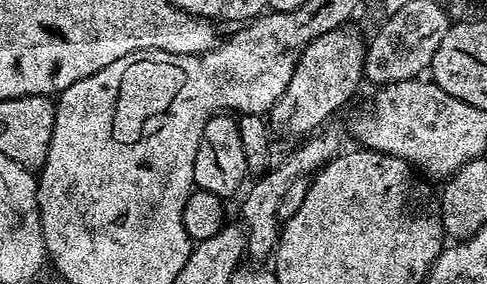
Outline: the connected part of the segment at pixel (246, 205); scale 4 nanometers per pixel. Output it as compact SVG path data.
M318 130L316 133L310 134L304 141L298 142L301 144L294 151L292 148L286 154L283 162L265 171L256 180L258 183L254 187L249 192L247 192L248 190L244 192L244 195L246 195L245 200L241 203L242 220L240 219L240 222L243 224L247 236L248 254L250 256L253 254L257 258L254 260L265 261L274 254L279 234L279 220L277 218L279 201L283 201L283 193L287 193L287 188L291 186L291 181L320 171L326 163L330 163L332 159L336 159L342 150L340 133L329 130Z

